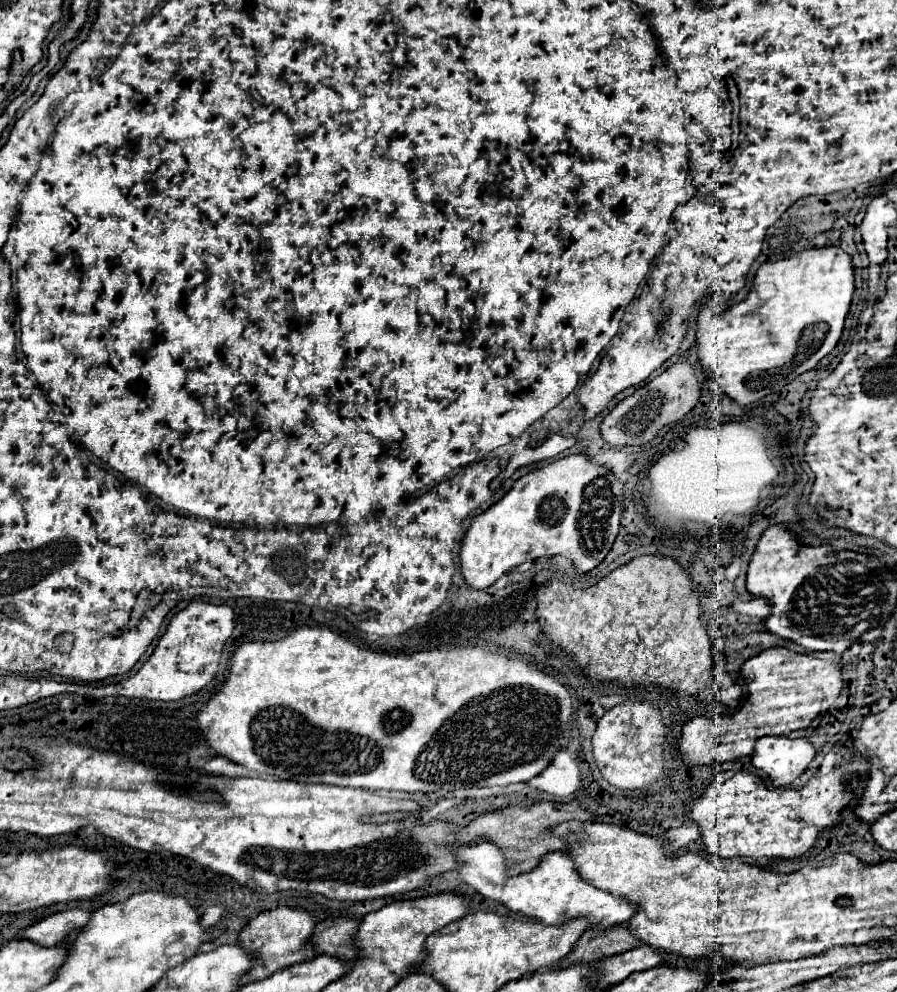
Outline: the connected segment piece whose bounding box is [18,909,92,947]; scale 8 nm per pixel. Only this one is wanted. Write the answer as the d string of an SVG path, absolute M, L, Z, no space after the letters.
M70 909L62 911L50 917L44 917L42 921L18 931L18 939L26 939L32 943L38 943L42 947L56 947L60 945L72 931L80 931L88 919L90 911L84 909Z

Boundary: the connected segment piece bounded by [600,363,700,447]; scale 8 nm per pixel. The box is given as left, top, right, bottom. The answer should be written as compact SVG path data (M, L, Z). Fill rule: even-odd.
M676 363L648 385L636 389L630 397L622 399L600 423L602 439L612 447L630 447L644 445L656 437L656 433L674 421L680 421L700 397L700 385L694 369L688 363Z

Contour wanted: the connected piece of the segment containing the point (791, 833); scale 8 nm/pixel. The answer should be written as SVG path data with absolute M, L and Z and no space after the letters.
M738 771L732 779L724 783L710 785L700 799L694 801L690 817L702 831L702 841L706 849L716 855L718 859L730 859L730 857L768 857L768 859L794 859L804 855L814 841L818 839L818 833L824 827L832 827L838 821L836 805L832 807L832 795L828 795L828 781L840 783L840 777L818 777L814 775L802 789L798 791L784 791L780 789L778 795L774 795L774 787L766 787L766 784L756 775Z

